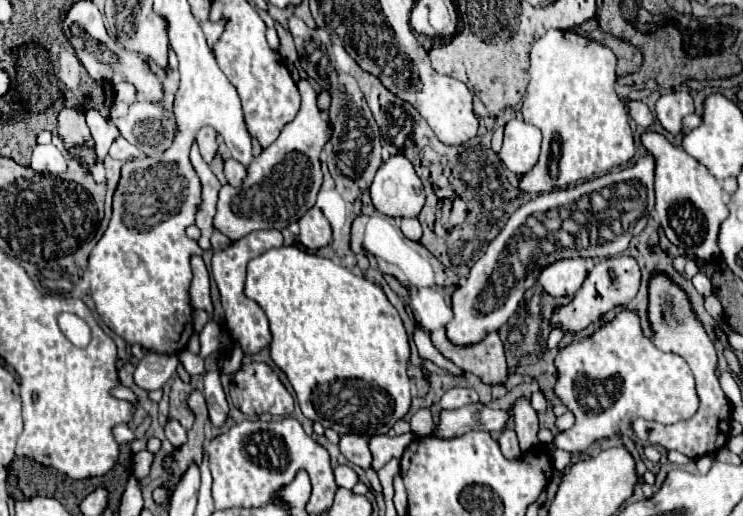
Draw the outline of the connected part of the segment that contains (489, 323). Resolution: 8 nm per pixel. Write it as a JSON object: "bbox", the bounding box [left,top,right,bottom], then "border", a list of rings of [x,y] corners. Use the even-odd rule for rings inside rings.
{"bbox":[446,154,656,346],"border":[[[646,154],[646,156],[642,156],[634,166],[630,166],[630,168],[626,168],[626,170],[610,172],[610,174],[604,174],[604,176],[600,176],[600,178],[594,178],[594,180],[588,180],[588,182],[584,182],[584,184],[564,188],[564,190],[552,190],[552,192],[540,194],[538,198],[534,198],[534,200],[530,200],[528,204],[520,206],[520,208],[510,216],[510,220],[508,220],[506,226],[500,230],[500,234],[492,240],[492,244],[488,246],[486,254],[470,268],[470,276],[468,276],[468,280],[466,280],[466,284],[454,292],[454,296],[452,296],[454,318],[452,318],[452,322],[448,322],[448,326],[446,326],[446,332],[448,332],[450,342],[454,342],[454,344],[458,344],[458,346],[476,344],[476,342],[480,342],[488,332],[498,330],[504,322],[508,322],[508,318],[518,310],[518,304],[520,304],[524,292],[526,292],[530,286],[534,286],[534,280],[538,278],[538,272],[542,270],[542,266],[546,268],[548,264],[552,264],[552,262],[556,262],[556,260],[562,260],[562,258],[580,258],[580,256],[582,256],[582,258],[608,258],[608,256],[622,254],[622,252],[628,248],[628,244],[630,244],[630,238],[632,238],[630,232],[624,232],[624,234],[620,234],[616,240],[606,242],[606,244],[602,244],[602,246],[590,246],[590,248],[582,248],[582,250],[572,250],[572,248],[570,248],[570,250],[560,250],[560,252],[556,250],[556,252],[552,252],[552,254],[540,256],[534,264],[528,266],[526,278],[524,278],[524,280],[518,280],[518,282],[508,280],[508,270],[506,270],[506,268],[500,268],[500,254],[502,254],[502,250],[506,248],[508,240],[516,234],[518,226],[522,226],[530,214],[534,214],[534,212],[548,212],[550,208],[560,208],[560,206],[564,206],[564,204],[576,202],[576,200],[578,200],[580,196],[584,196],[584,194],[592,194],[594,190],[600,190],[600,188],[604,188],[604,186],[618,184],[618,182],[628,182],[628,180],[638,180],[638,182],[644,186],[648,198],[654,200],[654,166],[656,166],[654,156],[652,156],[652,154]]]}

